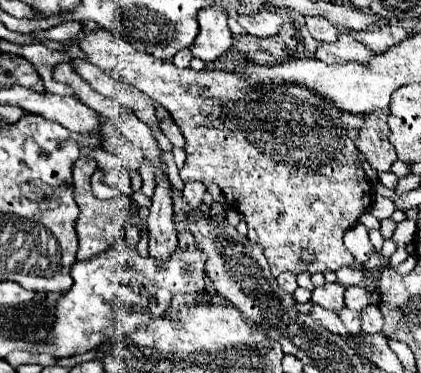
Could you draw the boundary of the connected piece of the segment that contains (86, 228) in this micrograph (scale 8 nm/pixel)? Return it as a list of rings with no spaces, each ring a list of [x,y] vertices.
[[[80,158],[72,166],[72,184],[74,184],[74,200],[80,208],[80,214],[76,218],[76,234],[80,240],[80,250],[78,250],[78,260],[88,260],[96,254],[102,254],[108,250],[114,242],[116,236],[124,230],[124,210],[132,216],[132,208],[124,208],[124,198],[116,200],[98,200],[92,190],[90,190],[90,176],[98,168],[96,160],[92,158]]]

